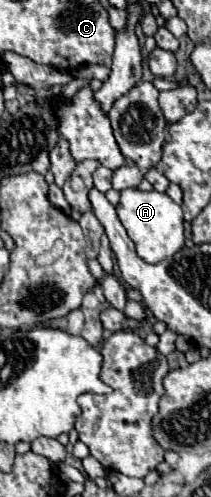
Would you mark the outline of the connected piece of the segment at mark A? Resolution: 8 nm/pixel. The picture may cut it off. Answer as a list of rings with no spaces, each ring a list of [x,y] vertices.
[[[127,188],[121,192],[121,202],[117,206],[117,214],[119,214],[119,220],[125,226],[129,238],[135,242],[137,254],[149,264],[157,264],[165,258],[171,258],[185,244],[183,210],[167,194],[161,194],[155,190],[141,192],[137,188]]]

